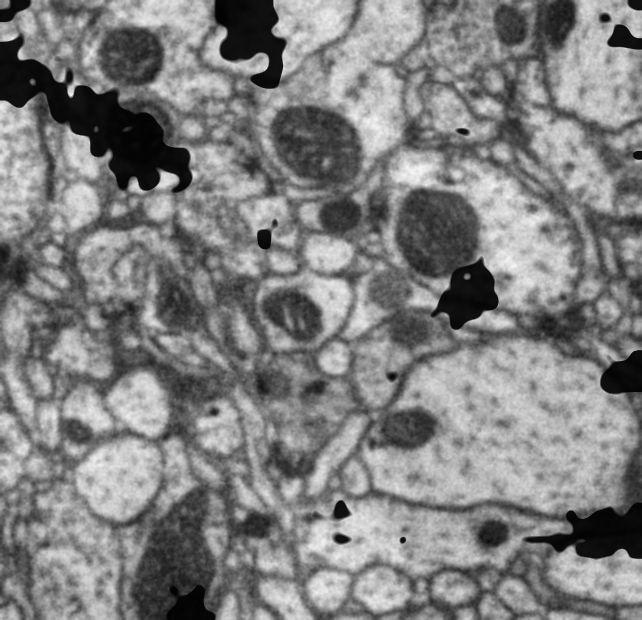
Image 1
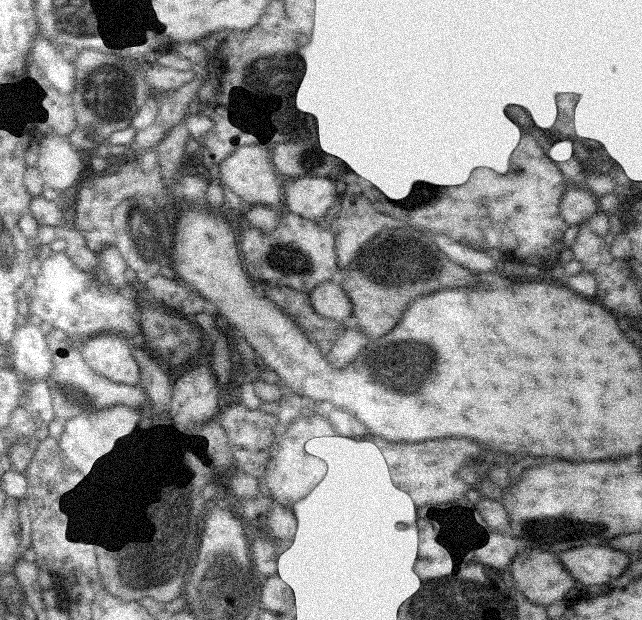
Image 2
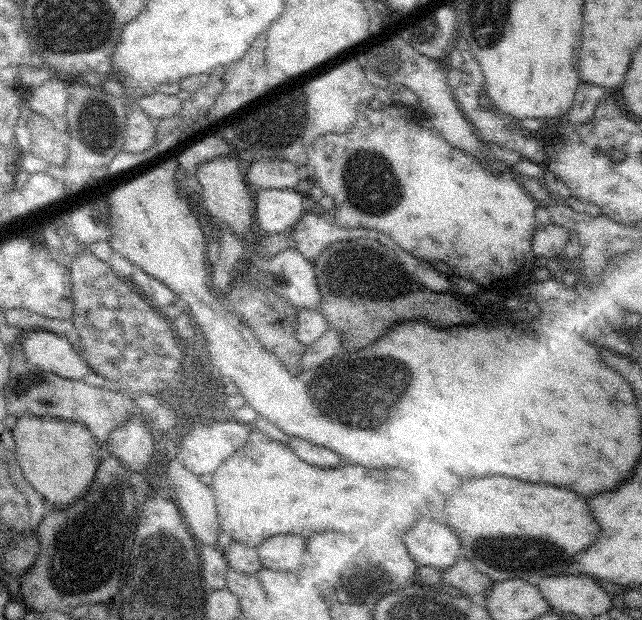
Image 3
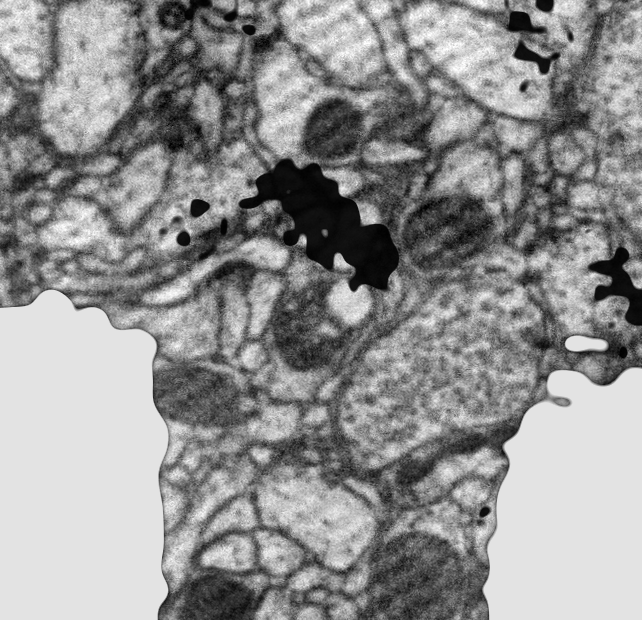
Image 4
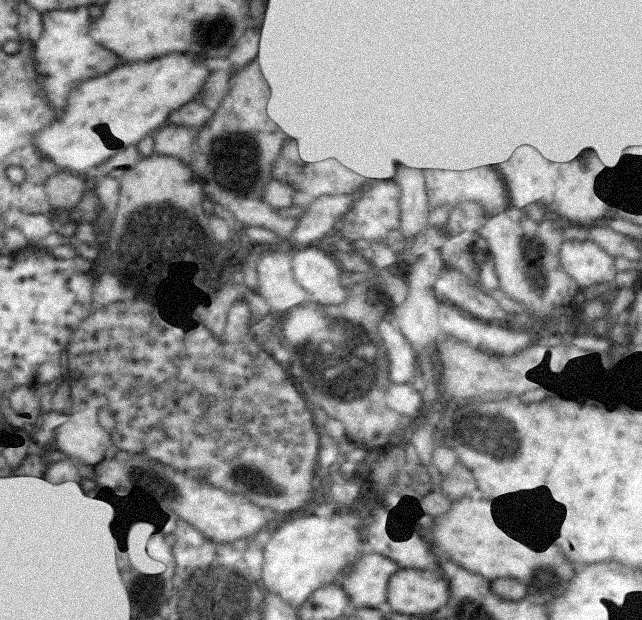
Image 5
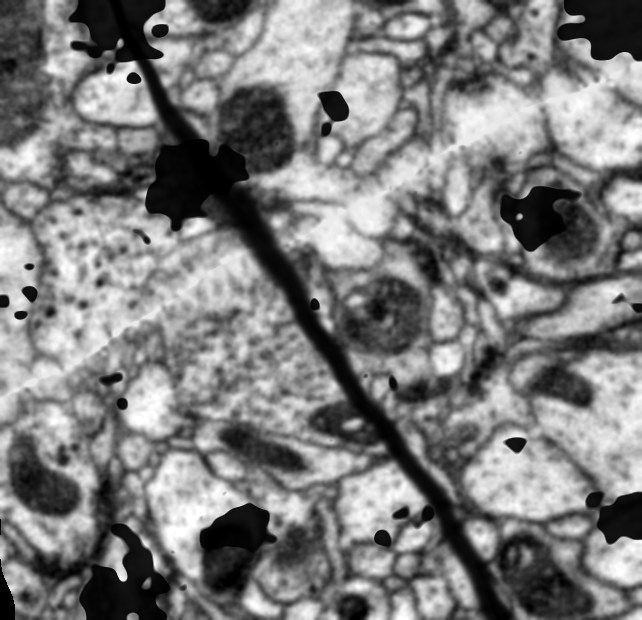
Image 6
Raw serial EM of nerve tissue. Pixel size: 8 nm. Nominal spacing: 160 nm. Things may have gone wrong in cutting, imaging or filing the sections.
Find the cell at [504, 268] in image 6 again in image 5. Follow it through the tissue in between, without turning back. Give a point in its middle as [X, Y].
[453, 322]

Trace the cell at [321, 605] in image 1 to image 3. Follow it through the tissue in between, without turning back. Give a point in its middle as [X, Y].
[282, 553]

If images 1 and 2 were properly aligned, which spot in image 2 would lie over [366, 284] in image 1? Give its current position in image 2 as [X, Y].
[340, 220]

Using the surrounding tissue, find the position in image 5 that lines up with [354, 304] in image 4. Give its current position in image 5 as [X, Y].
[290, 330]

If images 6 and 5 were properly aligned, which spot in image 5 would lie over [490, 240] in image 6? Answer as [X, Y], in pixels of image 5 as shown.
[463, 299]

